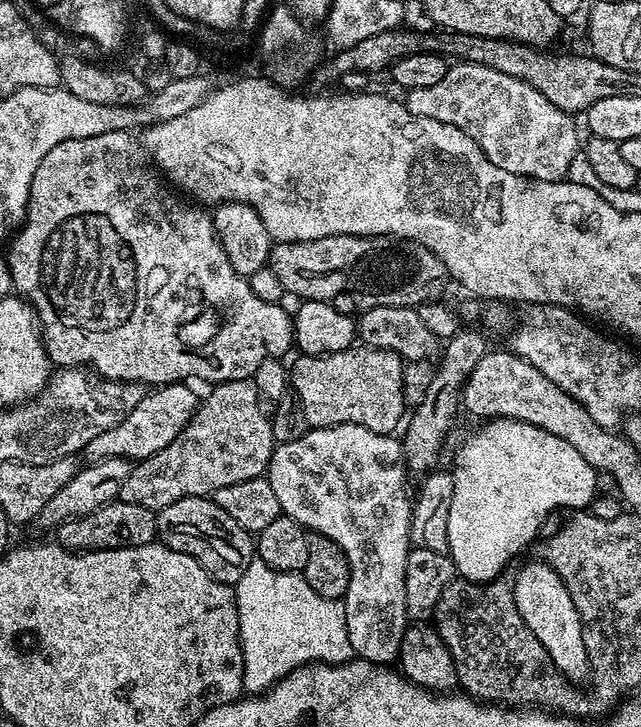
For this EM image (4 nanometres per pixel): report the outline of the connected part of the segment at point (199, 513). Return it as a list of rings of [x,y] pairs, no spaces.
[[[202,496],[182,498],[156,512],[156,535],[159,543],[190,554],[218,582],[235,586],[238,578],[254,559],[253,537],[216,504],[215,499]]]

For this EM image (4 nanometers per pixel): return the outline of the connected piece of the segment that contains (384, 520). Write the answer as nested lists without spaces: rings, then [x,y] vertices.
[[[330,424],[327,428],[309,427],[308,432],[302,434],[302,438],[294,438],[294,442],[276,444],[273,447],[266,478],[270,482],[270,487],[274,489],[274,495],[278,498],[278,506],[283,515],[289,516],[294,522],[301,524],[309,533],[330,538],[346,554],[346,562],[350,566],[350,582],[346,586],[342,599],[346,610],[346,634],[350,638],[353,653],[359,659],[369,660],[372,664],[395,665],[400,659],[404,629],[410,624],[406,610],[406,558],[410,551],[408,535],[412,521],[413,497],[410,492],[408,496],[410,473],[407,464],[404,463],[403,443],[395,435],[366,430],[366,426],[358,426],[357,424]]]

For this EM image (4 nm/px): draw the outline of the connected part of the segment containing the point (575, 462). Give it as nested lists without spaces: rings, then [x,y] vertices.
[[[506,416],[481,423],[477,432],[472,432],[460,444],[456,452],[456,468],[451,469],[454,482],[454,498],[450,498],[450,518],[446,522],[448,535],[447,553],[457,573],[465,580],[486,584],[495,580],[500,572],[541,531],[544,521],[551,517],[555,508],[584,510],[597,495],[595,478],[597,469],[591,468],[558,434],[550,434],[530,422],[511,420]]]

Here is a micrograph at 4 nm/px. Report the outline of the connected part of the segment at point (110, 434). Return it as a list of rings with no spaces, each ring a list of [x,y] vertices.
[[[188,382],[153,387],[144,395],[142,402],[138,402],[138,406],[134,406],[134,410],[130,410],[130,414],[126,414],[122,422],[118,422],[118,426],[98,434],[98,438],[94,438],[85,446],[83,459],[95,462],[120,456],[129,462],[139,462],[150,458],[150,454],[158,454],[158,450],[170,446],[170,442],[178,438],[180,431],[187,426],[192,415],[196,413],[198,395],[196,396],[195,390],[191,387],[193,385]]]

